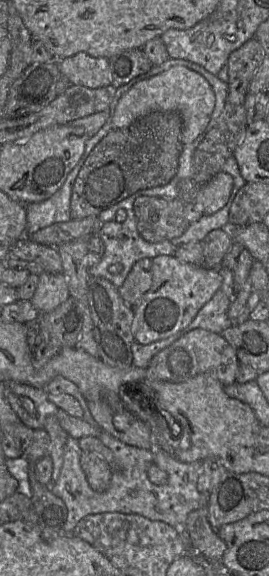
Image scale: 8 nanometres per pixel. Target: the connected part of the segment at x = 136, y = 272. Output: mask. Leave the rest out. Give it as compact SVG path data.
M143 258L135 262L126 280L119 289L123 300L135 308L152 285L152 259Z

